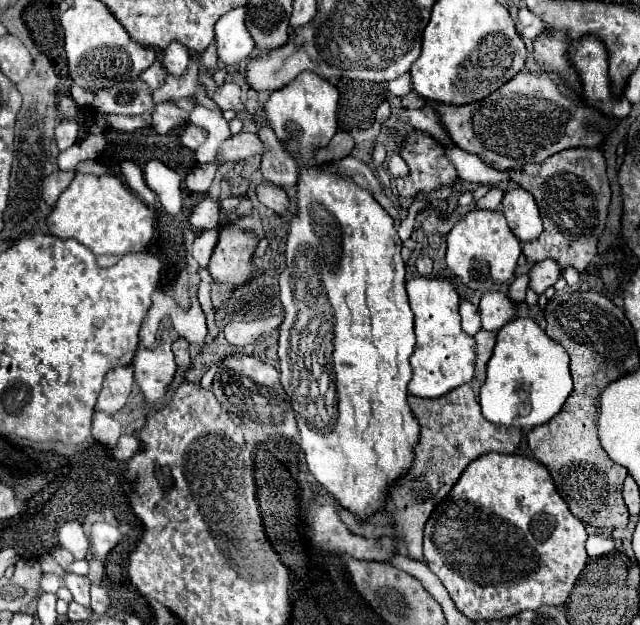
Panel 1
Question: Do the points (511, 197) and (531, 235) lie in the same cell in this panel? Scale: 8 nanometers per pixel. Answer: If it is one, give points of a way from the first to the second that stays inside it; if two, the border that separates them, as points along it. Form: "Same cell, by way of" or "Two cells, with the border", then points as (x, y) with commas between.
Same cell, by way of (522, 218)

